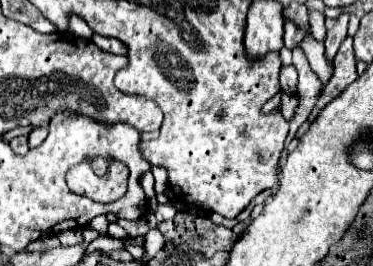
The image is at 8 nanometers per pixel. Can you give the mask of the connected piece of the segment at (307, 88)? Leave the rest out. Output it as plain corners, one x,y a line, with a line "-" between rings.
300,48
294,50
294,66
298,70
298,96
300,96
300,106
296,108
296,116
290,120
290,134
286,138
286,144
290,144
290,140
294,140
298,128
308,120
318,94
320,94
320,86
322,82
316,78
316,74
312,72
304,52

